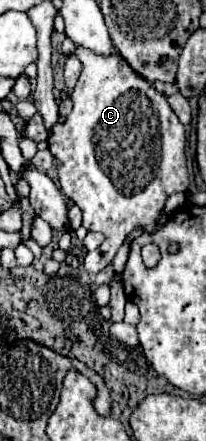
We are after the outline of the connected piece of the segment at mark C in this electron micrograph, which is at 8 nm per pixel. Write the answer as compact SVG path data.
M76 48L74 54L80 58L84 70L74 86L74 92L70 94L74 102L72 112L64 124L54 126L54 142L50 142L50 152L62 162L58 168L58 180L62 192L84 212L82 224L88 230L102 232L106 236L106 240L94 252L88 252L82 262L86 272L96 274L112 262L116 250L136 226L156 230L162 222L166 222L162 208L170 194L188 190L190 180L186 170L186 132L164 94L158 94L148 80L136 76L118 54L100 56L86 48Z

